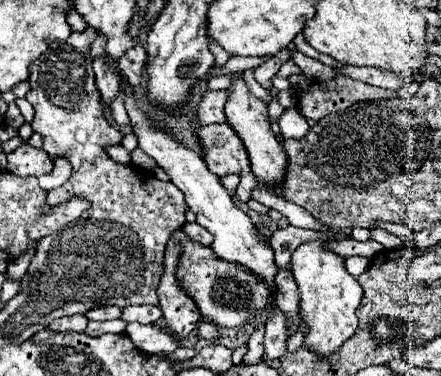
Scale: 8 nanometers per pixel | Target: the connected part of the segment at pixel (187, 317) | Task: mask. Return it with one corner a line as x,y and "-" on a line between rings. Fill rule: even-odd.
170,240
166,246
166,262
158,286
158,298
170,332
182,340
196,328
196,322
200,320
200,312
194,300
190,300
190,296
182,292
182,288
178,286
178,280
174,276
178,264
176,256
180,256
180,246
174,240

